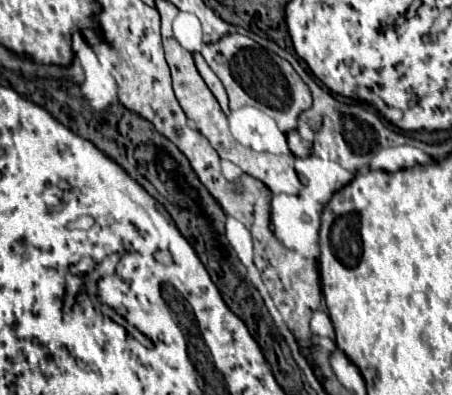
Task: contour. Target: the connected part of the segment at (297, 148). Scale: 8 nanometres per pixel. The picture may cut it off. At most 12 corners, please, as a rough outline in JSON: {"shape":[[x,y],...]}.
{"shape":[[299,131],[287,133],[289,149],[295,157],[307,157],[311,143]]}

